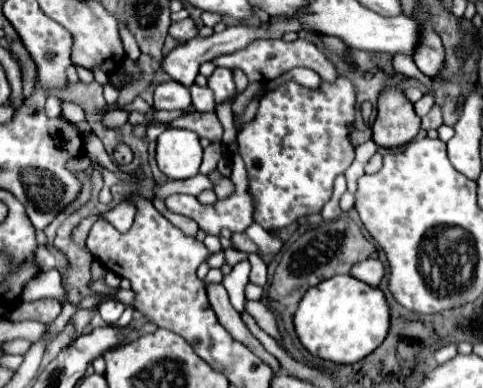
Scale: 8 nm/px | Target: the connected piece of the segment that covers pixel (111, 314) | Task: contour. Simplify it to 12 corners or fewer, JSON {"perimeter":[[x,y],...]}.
{"perimeter":[[106,300],[98,306],[108,324],[116,322],[126,310],[118,300]]}

